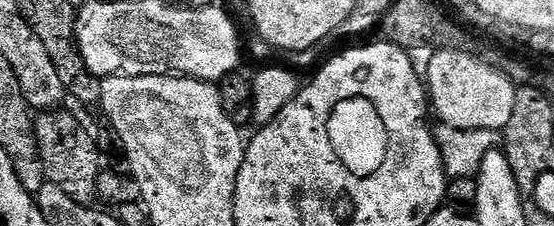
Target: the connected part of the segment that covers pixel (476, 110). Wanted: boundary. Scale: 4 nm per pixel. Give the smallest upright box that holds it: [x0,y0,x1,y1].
[424,49,518,131]

